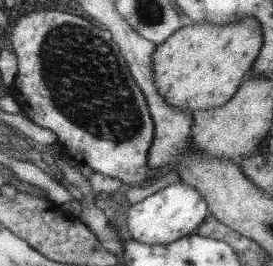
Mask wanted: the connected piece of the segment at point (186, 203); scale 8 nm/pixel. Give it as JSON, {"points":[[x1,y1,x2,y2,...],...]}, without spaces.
{"points":[[184,181,168,185,143,201,129,205,124,212,124,222,130,239,145,245,167,245,188,236,207,216,207,204,194,187]]}

